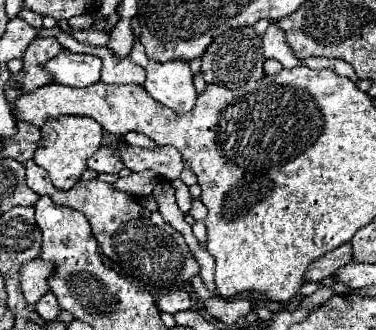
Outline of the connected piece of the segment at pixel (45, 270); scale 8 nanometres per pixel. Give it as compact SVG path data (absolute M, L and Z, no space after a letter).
M39 259L23 263L23 267L19 271L19 275L21 275L19 287L29 303L29 309L35 309L35 303L39 301L39 297L49 291L47 277L51 275L51 269L53 269L51 263L39 261Z

